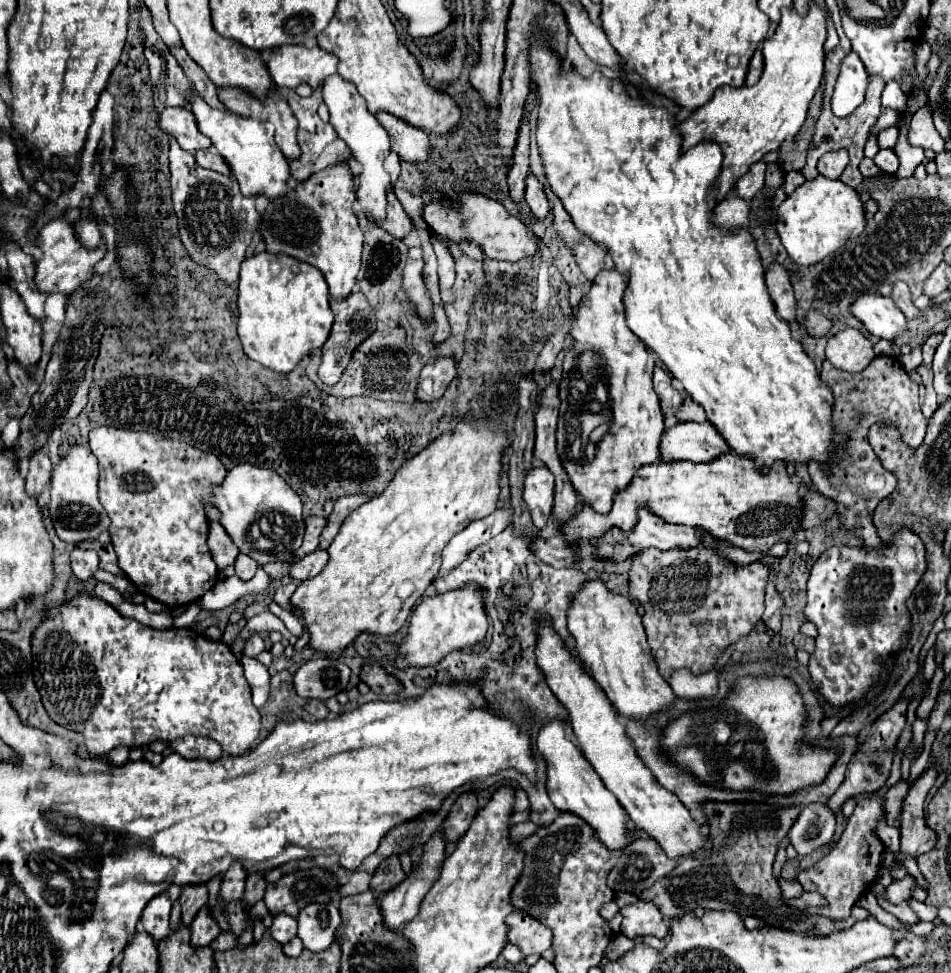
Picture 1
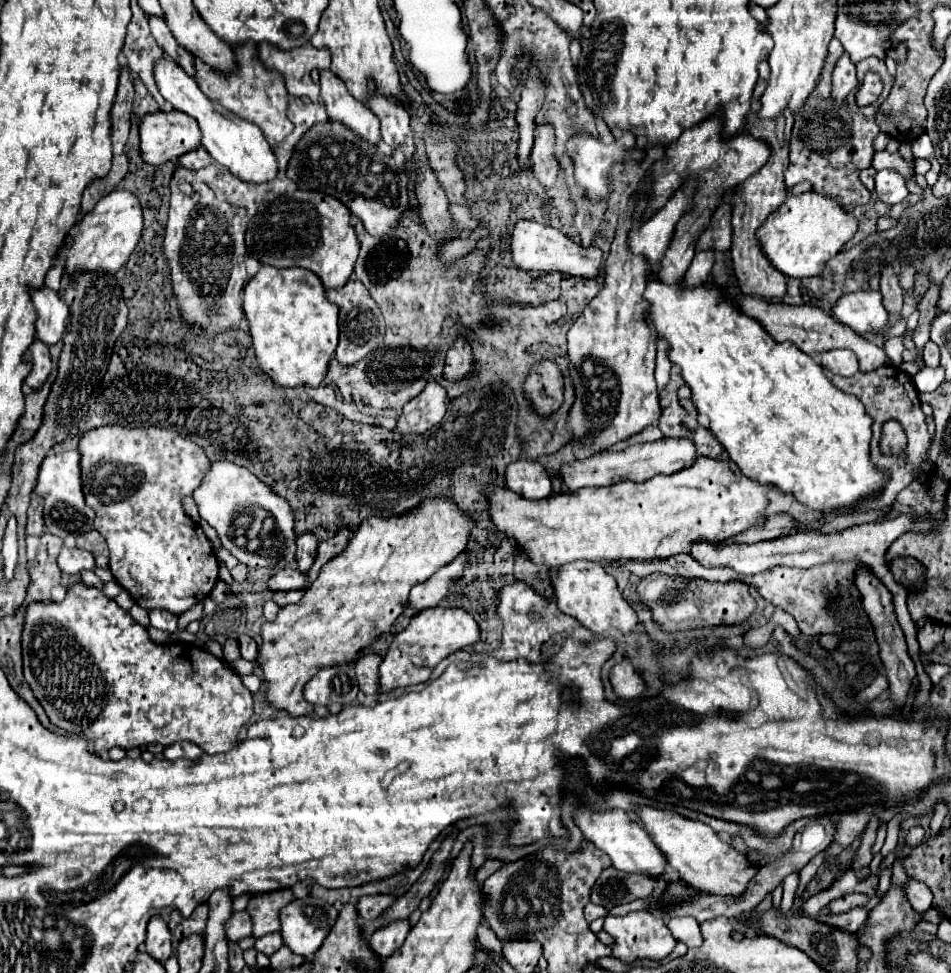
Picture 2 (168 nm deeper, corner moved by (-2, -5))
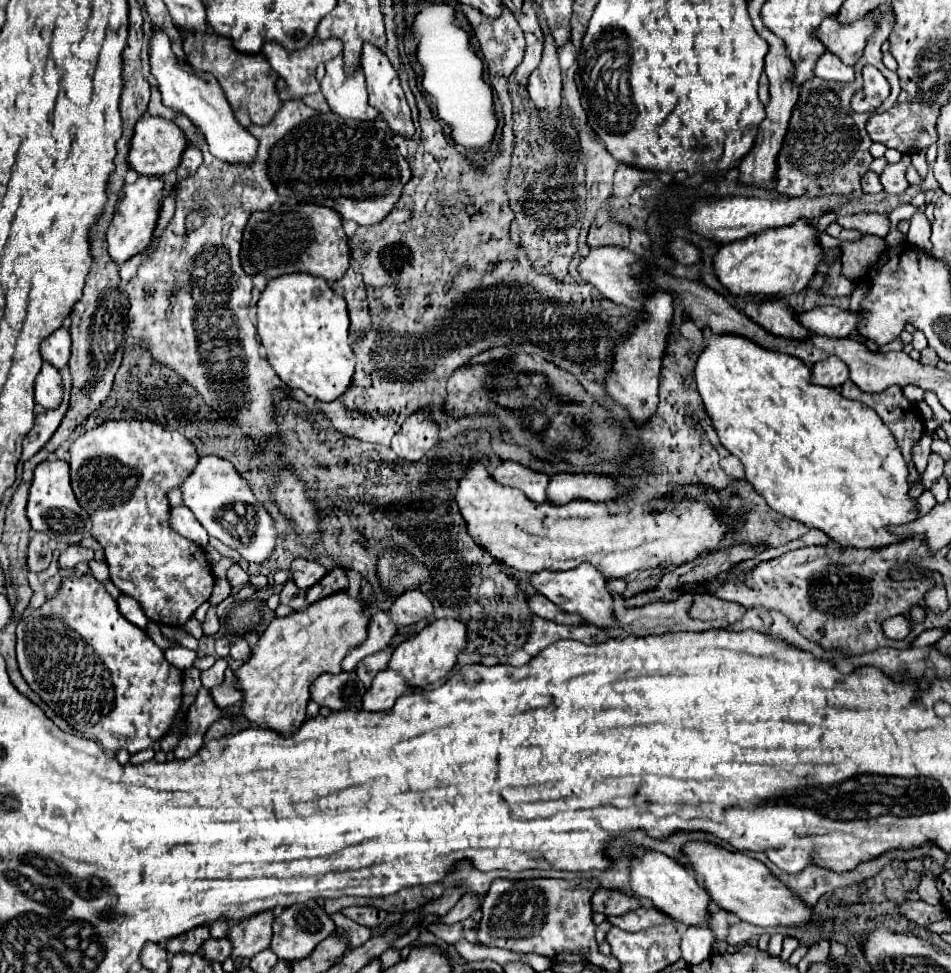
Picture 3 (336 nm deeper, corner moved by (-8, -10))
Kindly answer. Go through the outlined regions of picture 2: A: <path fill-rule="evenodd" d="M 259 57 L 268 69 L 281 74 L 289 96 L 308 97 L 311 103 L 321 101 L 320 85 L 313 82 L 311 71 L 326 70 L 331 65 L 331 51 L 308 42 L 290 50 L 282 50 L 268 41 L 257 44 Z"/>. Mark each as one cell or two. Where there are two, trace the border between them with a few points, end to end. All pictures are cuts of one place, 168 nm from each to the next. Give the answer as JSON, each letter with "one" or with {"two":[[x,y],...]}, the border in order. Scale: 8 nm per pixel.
{"A":"one"}

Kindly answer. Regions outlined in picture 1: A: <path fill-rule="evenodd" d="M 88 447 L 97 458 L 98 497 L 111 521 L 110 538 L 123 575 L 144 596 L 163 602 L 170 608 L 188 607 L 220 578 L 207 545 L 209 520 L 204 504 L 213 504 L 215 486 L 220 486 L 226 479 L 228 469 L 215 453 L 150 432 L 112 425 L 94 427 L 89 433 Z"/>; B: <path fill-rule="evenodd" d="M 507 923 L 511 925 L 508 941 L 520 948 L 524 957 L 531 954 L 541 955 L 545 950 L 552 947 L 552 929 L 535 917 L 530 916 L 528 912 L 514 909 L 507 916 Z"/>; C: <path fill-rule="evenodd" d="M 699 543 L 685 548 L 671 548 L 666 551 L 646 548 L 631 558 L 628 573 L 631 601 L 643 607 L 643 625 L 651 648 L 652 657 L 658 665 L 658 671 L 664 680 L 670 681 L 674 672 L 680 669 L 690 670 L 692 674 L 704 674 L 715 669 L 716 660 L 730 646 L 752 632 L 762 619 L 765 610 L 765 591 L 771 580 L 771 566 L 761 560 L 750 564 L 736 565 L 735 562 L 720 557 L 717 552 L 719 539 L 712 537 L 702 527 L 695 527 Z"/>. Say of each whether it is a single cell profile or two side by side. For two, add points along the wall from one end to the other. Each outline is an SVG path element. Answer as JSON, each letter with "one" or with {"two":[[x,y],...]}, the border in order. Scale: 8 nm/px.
{"A":"one","B":"one","C":"one"}

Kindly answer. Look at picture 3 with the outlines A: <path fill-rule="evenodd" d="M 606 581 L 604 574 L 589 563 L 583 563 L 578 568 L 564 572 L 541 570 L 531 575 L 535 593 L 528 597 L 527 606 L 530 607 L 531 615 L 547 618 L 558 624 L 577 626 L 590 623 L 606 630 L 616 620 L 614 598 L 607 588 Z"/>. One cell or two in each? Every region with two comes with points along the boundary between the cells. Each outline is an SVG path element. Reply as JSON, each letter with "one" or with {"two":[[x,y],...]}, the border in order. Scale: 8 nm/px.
{"A":{"two":[[535,593],[541,593],[567,612],[577,613],[585,622]]}}

